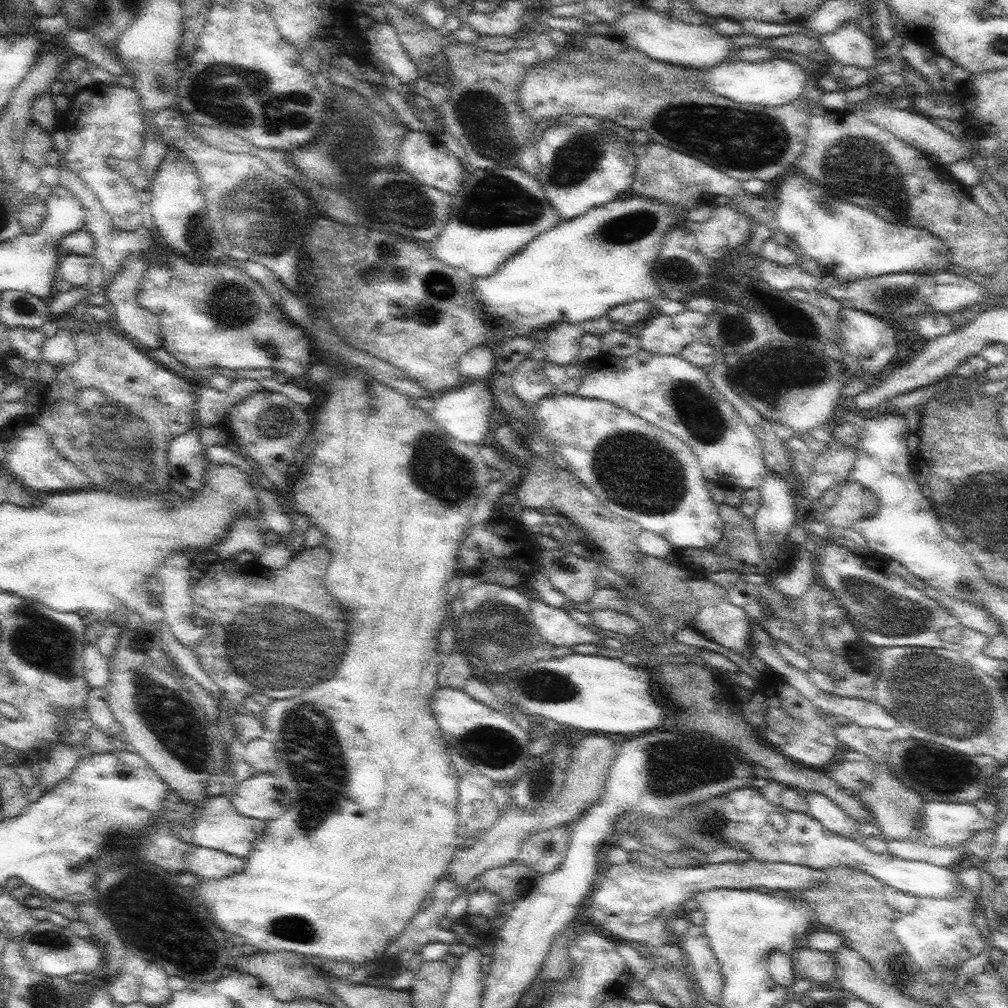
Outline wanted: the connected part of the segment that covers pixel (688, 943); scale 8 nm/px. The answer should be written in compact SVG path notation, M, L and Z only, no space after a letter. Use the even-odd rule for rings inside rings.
M690 924L688 933L678 943L687 955L704 999L716 1005L722 1002L724 980L720 963L711 948L703 924Z

